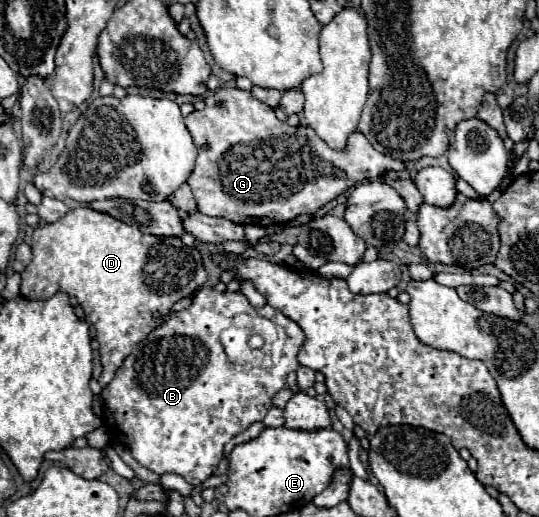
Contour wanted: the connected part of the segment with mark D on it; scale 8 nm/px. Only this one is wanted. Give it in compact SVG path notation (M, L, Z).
M77 206L69 210L61 220L39 226L31 240L33 262L21 274L21 296L29 300L49 300L57 292L75 296L79 306L85 310L85 318L95 326L99 340L99 354L103 372L99 384L105 388L115 370L133 352L133 348L161 324L163 316L171 314L171 308L183 296L195 294L207 280L201 254L195 246L185 246L177 236L151 236L143 234L137 226L123 224L109 214Z

